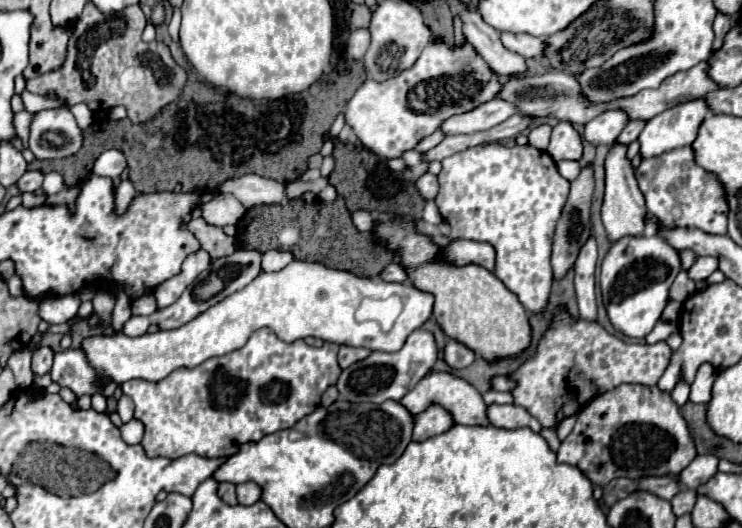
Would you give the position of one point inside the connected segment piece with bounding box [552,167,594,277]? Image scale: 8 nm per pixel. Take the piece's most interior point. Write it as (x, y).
(573, 229)

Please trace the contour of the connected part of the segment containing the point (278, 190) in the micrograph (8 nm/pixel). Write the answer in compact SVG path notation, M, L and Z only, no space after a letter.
M246 175L236 177L222 183L220 193L232 193L246 209L262 203L282 203L284 185L260 175Z

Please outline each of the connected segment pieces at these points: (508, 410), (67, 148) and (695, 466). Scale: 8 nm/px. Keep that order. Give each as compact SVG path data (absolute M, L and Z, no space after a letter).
M488 405L488 419L494 427L500 427L500 429L530 427L536 433L542 431L542 425L538 425L538 419L530 417L530 413L526 413L526 409L518 405Z
M68 109L36 111L30 123L28 147L36 159L62 159L82 145L82 131Z
M698 455L682 473L680 487L682 489L698 489L704 485L714 473L718 473L718 457L716 455Z

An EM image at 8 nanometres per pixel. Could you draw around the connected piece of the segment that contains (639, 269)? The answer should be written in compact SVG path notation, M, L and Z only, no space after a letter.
M660 235L622 237L614 241L600 267L602 299L612 325L626 337L646 337L660 321L662 311L670 301L670 287L678 273L678 251L670 247Z

